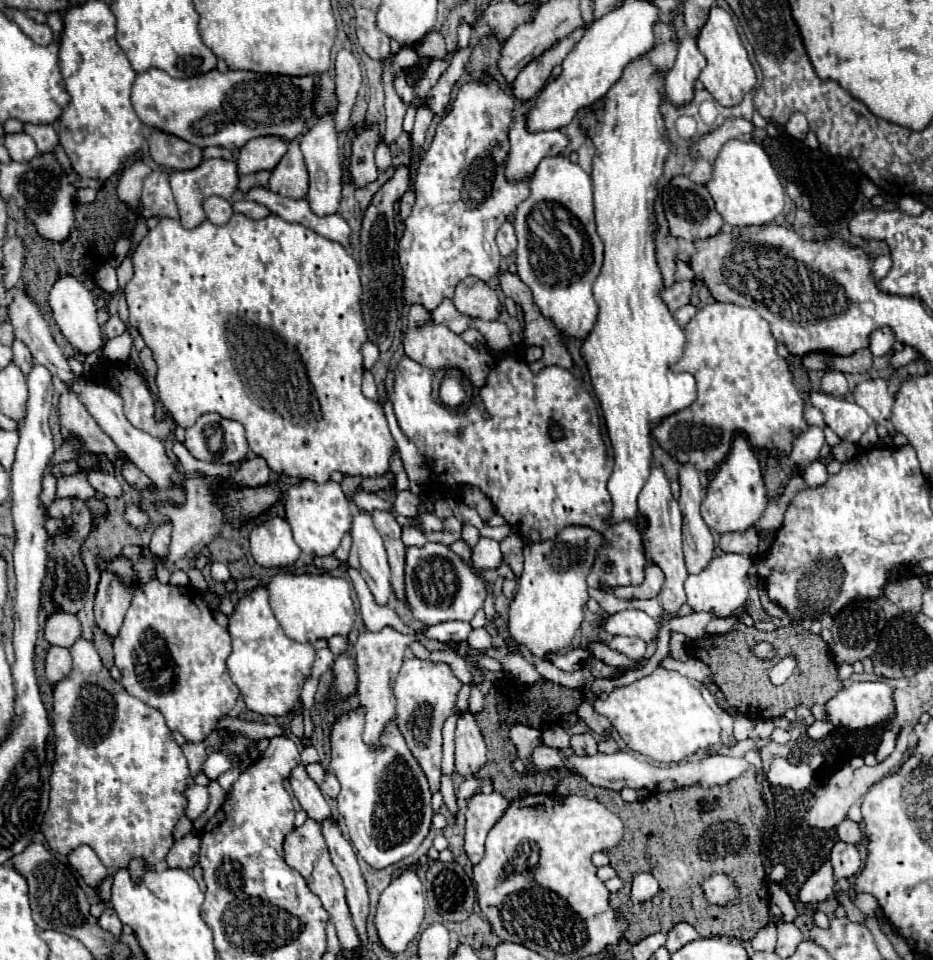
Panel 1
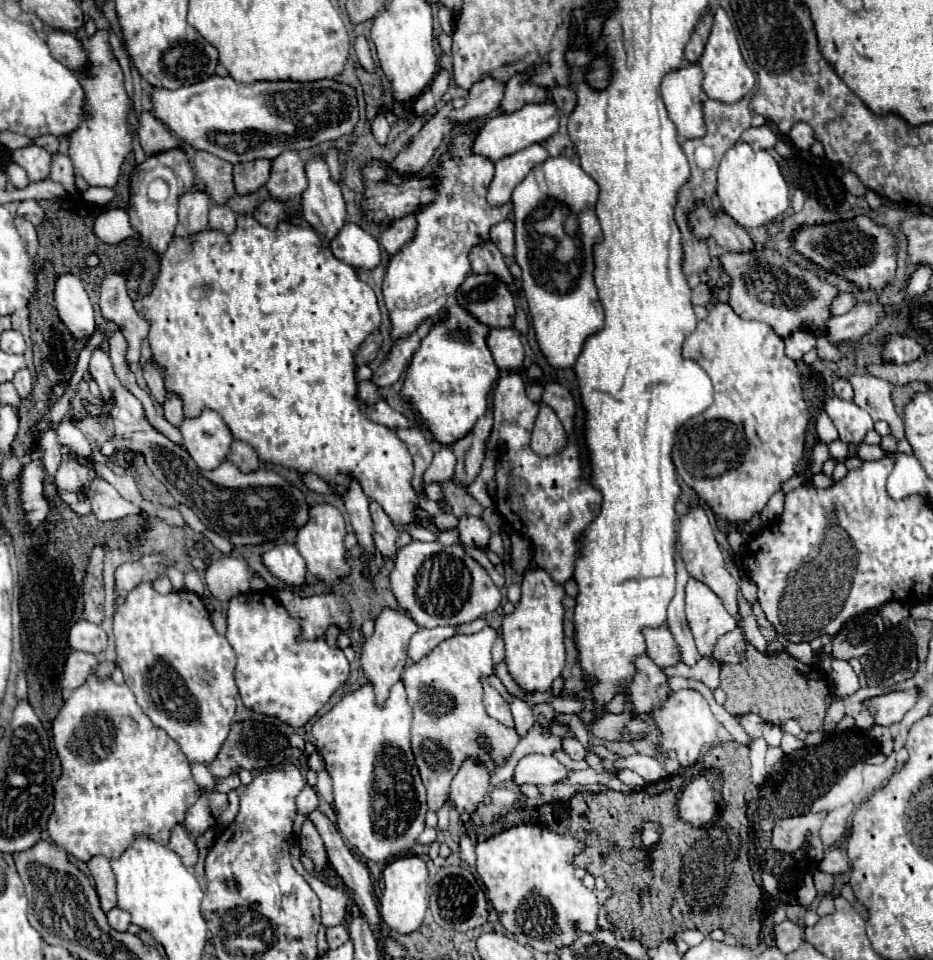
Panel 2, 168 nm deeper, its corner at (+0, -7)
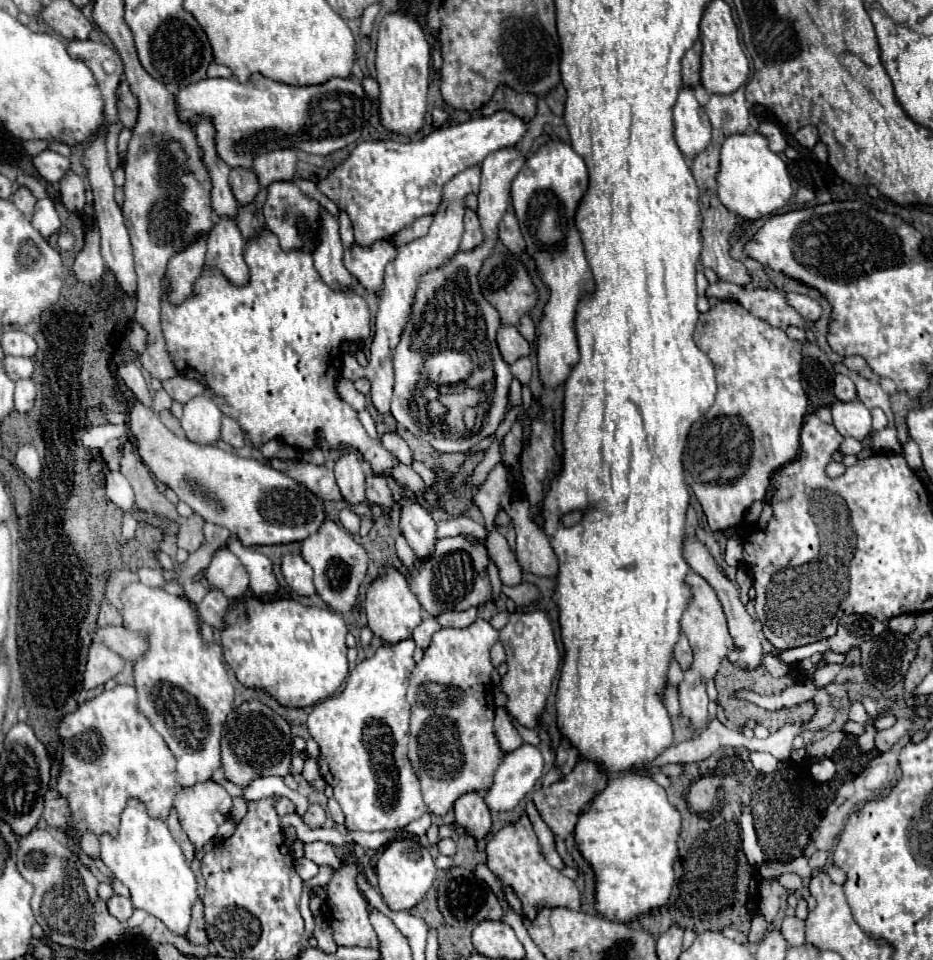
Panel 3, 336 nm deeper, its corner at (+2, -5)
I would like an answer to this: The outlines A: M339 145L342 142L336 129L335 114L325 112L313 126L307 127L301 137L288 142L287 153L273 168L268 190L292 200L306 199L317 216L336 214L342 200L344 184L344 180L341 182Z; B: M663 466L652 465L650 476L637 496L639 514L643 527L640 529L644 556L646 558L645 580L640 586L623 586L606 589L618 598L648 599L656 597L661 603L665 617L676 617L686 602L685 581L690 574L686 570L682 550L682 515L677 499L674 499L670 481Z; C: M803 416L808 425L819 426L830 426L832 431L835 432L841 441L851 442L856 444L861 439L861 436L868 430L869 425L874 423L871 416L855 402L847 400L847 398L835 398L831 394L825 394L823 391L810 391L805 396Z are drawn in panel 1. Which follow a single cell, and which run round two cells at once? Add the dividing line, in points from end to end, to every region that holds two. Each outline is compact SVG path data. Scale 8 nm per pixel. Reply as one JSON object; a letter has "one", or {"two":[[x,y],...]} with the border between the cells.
{"A":{"two":[[300,137],[299,146],[308,178],[306,198]]},"B":{"two":[[646,563],[650,562],[656,565],[663,576],[662,584],[656,597]]},"C":{"two":[[805,402],[810,403],[822,414],[825,425]]}}

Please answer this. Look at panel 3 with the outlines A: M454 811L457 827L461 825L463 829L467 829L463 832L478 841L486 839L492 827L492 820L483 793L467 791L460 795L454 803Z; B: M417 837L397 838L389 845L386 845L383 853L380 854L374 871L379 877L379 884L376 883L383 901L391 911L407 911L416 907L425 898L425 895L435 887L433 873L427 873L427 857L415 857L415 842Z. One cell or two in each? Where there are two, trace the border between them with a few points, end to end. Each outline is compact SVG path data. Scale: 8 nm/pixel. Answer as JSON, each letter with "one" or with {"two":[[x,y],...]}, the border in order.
{"A":"one","B":"one"}

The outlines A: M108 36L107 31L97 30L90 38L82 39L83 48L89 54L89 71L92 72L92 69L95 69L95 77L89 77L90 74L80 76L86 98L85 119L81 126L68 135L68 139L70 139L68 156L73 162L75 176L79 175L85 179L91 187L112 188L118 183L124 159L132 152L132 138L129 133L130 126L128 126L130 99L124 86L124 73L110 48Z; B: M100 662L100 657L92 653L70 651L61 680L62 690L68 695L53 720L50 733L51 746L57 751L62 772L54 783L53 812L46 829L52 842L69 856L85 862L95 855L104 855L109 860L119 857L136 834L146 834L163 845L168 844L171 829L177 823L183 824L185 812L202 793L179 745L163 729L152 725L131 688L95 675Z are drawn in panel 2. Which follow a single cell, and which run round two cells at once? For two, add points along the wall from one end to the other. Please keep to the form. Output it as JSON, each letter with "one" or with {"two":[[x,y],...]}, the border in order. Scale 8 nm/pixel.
{"A":"one","B":{"two":[[94,675],[80,685],[67,693]]}}

